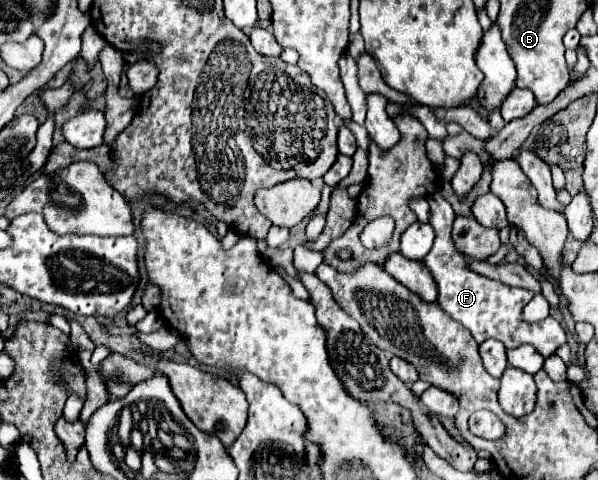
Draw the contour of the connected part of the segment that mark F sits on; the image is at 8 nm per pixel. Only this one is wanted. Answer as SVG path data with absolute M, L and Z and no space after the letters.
M441 193L429 195L427 201L431 205L435 243L433 243L433 249L429 251L429 255L425 257L425 265L437 283L439 307L445 313L449 313L455 321L459 321L463 327L467 327L477 343L483 343L485 339L493 337L493 339L499 339L507 349L529 343L543 357L553 355L555 349L567 341L565 331L561 329L559 321L555 321L553 317L547 317L543 327L539 323L537 325L523 323L521 309L531 301L533 293L525 291L525 289L515 289L515 287L503 285L499 281L493 281L493 279L487 279L487 277L475 273L469 267L469 257L465 253L461 253L451 239L451 229L453 229L453 221L455 221L455 213L451 209L451 203Z

